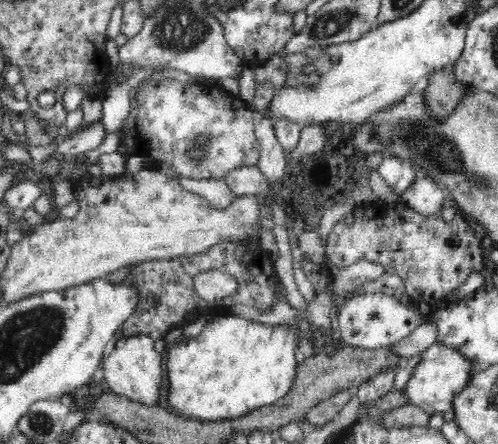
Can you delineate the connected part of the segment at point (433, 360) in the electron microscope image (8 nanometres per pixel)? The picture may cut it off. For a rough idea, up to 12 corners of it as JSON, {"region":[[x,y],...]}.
{"region":[[437,342],[406,384],[408,404],[450,410],[481,367]]}

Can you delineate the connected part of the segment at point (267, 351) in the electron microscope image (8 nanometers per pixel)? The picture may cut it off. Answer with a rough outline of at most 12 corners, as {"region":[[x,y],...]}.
{"region":[[234,314],[167,348],[172,412],[286,396],[304,330]]}

